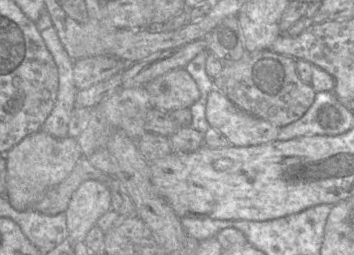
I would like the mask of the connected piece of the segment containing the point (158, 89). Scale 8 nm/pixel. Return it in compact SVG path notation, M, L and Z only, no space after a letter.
M184 69L169 71L143 86L153 108L172 111L190 108L199 98L199 88Z

